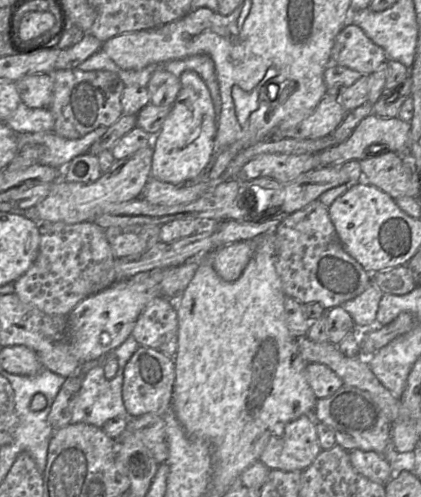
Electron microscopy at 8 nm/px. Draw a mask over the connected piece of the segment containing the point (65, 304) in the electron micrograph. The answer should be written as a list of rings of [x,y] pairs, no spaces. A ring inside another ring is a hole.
[[[94,222],[77,224],[40,223],[40,245],[35,262],[14,282],[14,294],[24,303],[46,314],[65,315],[92,294],[92,287],[100,281],[100,272],[109,270],[114,254],[104,229]]]

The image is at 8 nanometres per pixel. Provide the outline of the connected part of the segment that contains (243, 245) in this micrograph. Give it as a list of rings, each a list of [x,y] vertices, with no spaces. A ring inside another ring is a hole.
[[[257,240],[228,244],[206,255],[216,273],[227,282],[237,280],[251,259]]]

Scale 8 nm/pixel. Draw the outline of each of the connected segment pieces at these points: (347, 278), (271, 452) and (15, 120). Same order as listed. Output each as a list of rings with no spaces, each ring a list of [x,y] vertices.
[[[320,201],[311,202],[303,209],[284,218],[274,229],[274,265],[286,296],[302,304],[319,303],[326,311],[360,295],[370,284],[371,274],[344,249],[329,217],[328,208]]]
[[[312,415],[288,423],[280,434],[270,438],[259,462],[271,470],[303,472],[322,451],[316,424]]]
[[[21,101],[4,123],[16,133],[52,131],[54,116],[49,108],[30,108]]]

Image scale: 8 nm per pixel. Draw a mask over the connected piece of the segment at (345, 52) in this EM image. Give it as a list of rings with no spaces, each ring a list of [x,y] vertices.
[[[347,22],[335,38],[331,50],[331,63],[371,75],[387,62],[384,50],[376,45],[364,31]]]

